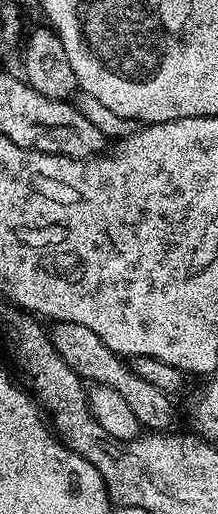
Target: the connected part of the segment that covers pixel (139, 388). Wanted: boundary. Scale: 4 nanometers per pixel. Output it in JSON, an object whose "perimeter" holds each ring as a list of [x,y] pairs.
{"perimeter":[[[66,321],[53,322],[50,336],[54,349],[58,349],[62,361],[66,361],[70,369],[74,369],[76,376],[89,384],[109,387],[117,391],[130,404],[130,410],[134,413],[134,417],[138,417],[141,428],[152,433],[168,433],[173,430],[172,422],[176,419],[176,411],[168,400],[171,399],[169,392],[150,381],[145,381],[143,377],[138,377],[138,373],[134,373],[131,362],[113,353],[106,345],[106,341],[98,337],[98,333],[86,329],[86,325],[74,325],[74,321]]]}

